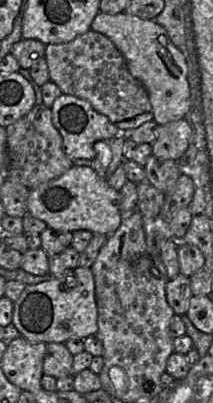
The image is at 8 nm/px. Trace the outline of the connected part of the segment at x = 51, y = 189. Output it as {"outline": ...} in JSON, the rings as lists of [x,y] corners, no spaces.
{"outline":[[[73,165],[58,178],[41,184],[28,197],[28,213],[55,230],[87,230],[109,236],[122,221],[121,195],[91,167]]]}

